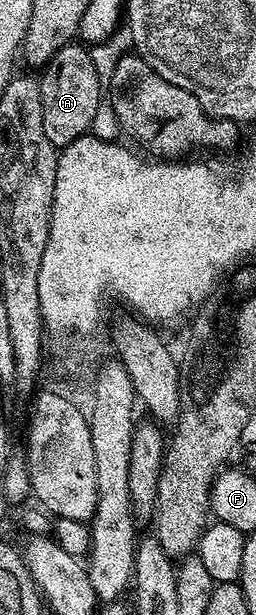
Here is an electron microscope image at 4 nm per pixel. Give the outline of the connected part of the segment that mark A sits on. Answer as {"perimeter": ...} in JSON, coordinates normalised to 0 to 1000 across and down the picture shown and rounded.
{"perimeter":[[[309,70],[227,80],[207,96],[184,101],[164,119],[152,153],[168,169],[176,221],[191,226],[191,233],[215,236],[219,244],[250,242],[258,236],[285,233],[285,226],[328,221],[352,211],[406,163],[410,138],[383,115],[363,109],[352,85]]]}

